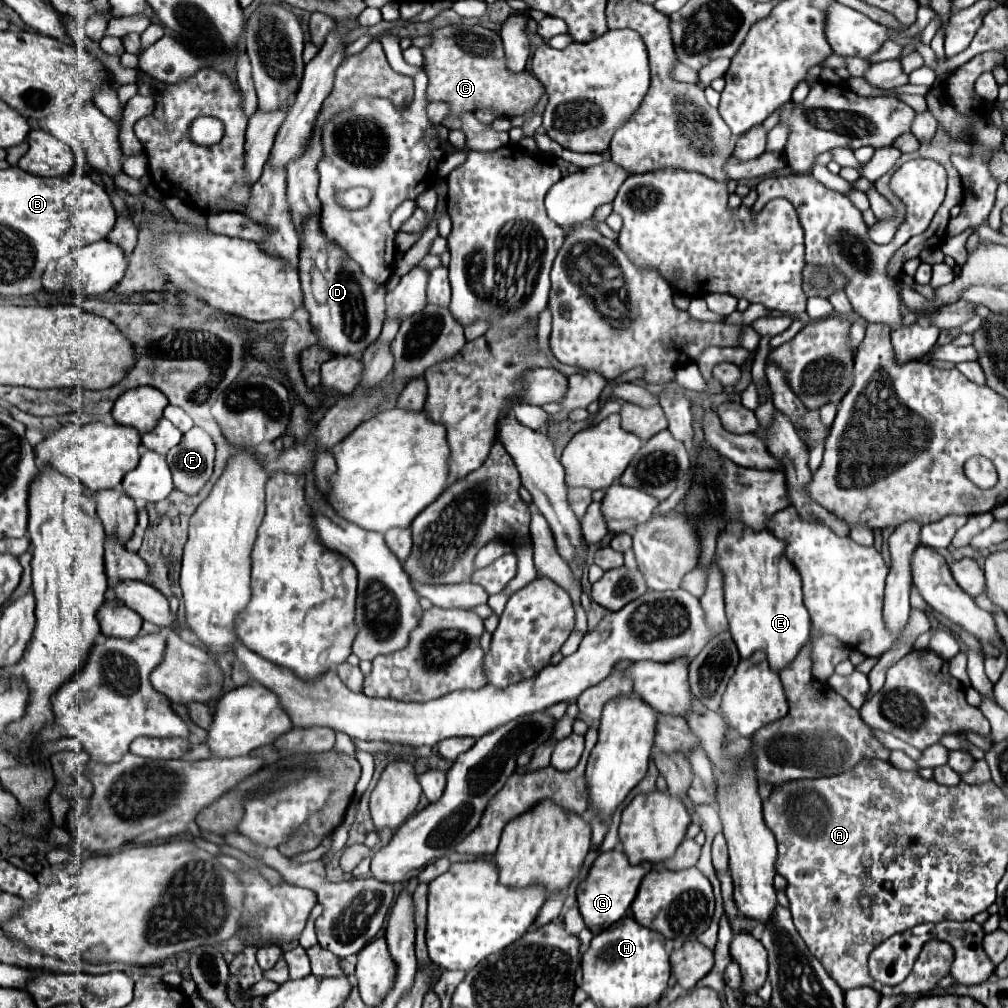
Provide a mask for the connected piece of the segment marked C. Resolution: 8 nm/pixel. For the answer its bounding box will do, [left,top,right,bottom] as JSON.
[423,26,545,116]

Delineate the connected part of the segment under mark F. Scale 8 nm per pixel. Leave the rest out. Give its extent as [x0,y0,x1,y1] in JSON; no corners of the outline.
[167,428,215,494]

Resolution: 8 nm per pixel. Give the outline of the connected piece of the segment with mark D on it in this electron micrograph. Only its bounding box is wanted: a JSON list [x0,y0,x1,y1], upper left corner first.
[299,214,387,354]

